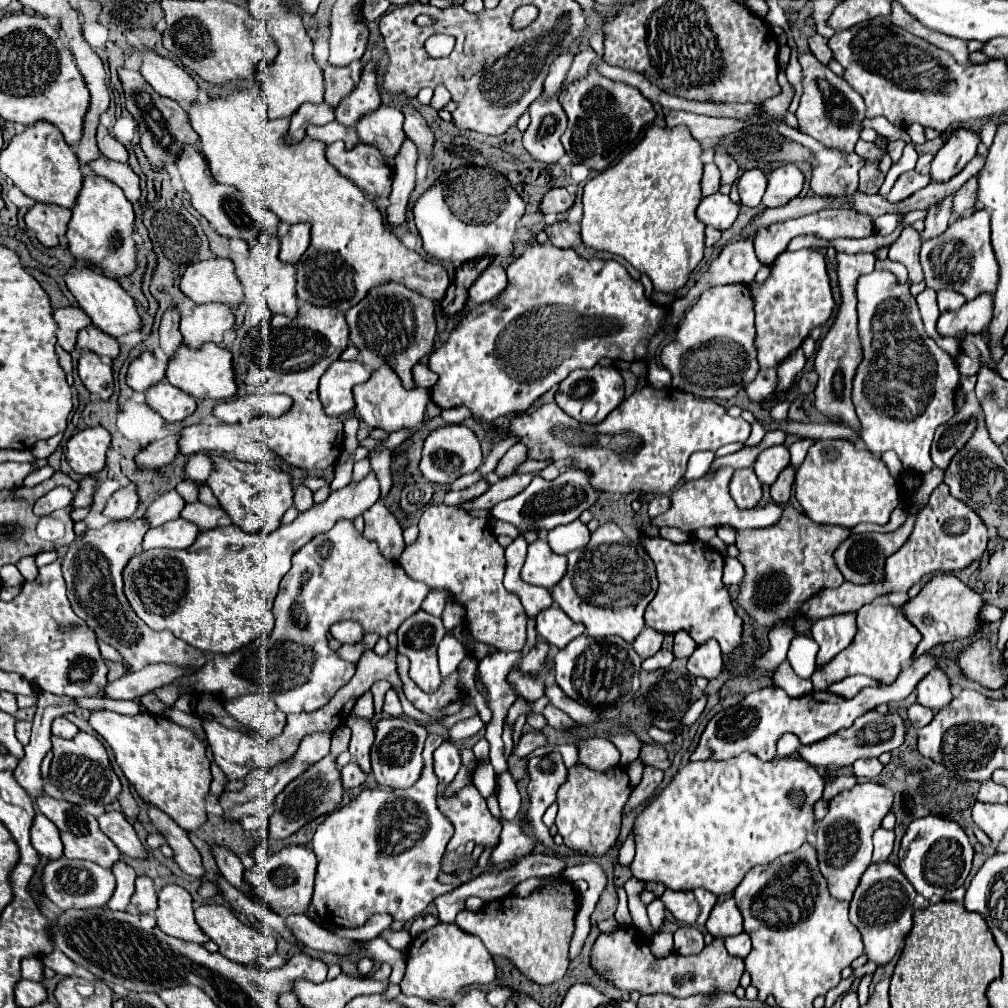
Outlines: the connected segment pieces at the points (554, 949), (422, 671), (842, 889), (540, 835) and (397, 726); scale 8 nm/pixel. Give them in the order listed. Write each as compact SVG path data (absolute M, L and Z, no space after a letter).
M552 878L550 884L536 888L526 898L508 894L484 904L476 914L472 910L462 910L456 916L456 924L464 932L478 936L492 956L512 960L518 970L536 984L552 984L566 974L570 964L568 948L574 934L578 904L580 894L574 890L572 882L566 878Z
M418 610L398 628L398 652L410 660L410 678L424 690L436 692L442 678L438 670L436 648L446 636L440 618Z
M878 782L856 784L852 790L840 792L830 800L826 818L816 824L816 850L820 872L824 872L832 896L848 902L852 900L860 876L872 864L872 834L880 828L882 818L890 812L892 800L892 790Z
M550 752L528 760L528 774L530 774L530 784L528 784L530 804L526 812L528 822L534 828L534 836L554 850L556 844L542 822L542 814L556 800L556 792L566 780L566 766L562 762L560 752Z
M402 716L396 718L382 718L376 724L376 740L372 744L372 774L380 786L388 788L410 788L418 782L422 768L424 768L424 742L426 742L426 728L416 720L408 720Z

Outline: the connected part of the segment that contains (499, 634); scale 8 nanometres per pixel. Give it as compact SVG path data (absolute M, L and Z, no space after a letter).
M436 504L430 506L418 522L420 534L418 540L410 546L404 548L400 556L400 566L408 572L410 578L420 580L428 584L430 588L446 588L462 606L466 606L466 620L464 624L468 626L470 634L474 640L484 642L494 646L496 650L522 650L526 646L526 622L528 616L522 608L522 602L516 594L508 592L502 584L504 578L504 548L496 542L488 518L474 518L468 512L460 512L458 508L446 506L446 504Z

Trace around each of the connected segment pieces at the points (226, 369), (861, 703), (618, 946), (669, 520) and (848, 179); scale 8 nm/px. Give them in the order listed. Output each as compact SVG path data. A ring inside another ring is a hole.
M180 342L178 350L168 362L166 368L166 380L174 384L176 388L182 388L184 392L196 396L198 400L210 398L210 400L228 400L236 394L236 382L234 382L234 370L232 370L232 354L230 350L222 348L214 342L204 342L200 348L190 348L186 342Z
M924 654L918 660L914 660L908 668L904 668L898 678L888 686L878 688L864 688L854 698L842 698L832 692L810 692L808 696L790 698L782 688L762 688L752 694L748 694L744 700L740 700L734 706L728 706L720 710L706 726L706 730L700 736L698 748L692 752L690 760L730 760L738 756L740 752L750 752L758 756L760 760L772 760L776 754L776 742L782 734L794 734L802 744L814 744L820 742L832 734L836 734L842 728L850 728L858 716L864 712L876 708L878 704L888 704L894 700L904 700L920 678L926 676L928 670L932 670L938 664L936 656Z
M620 926L618 930L610 934L602 932L592 946L590 966L608 984L624 992L634 992L634 990L638 990L640 994L664 992L676 998L688 998L694 994L734 992L740 986L740 976L744 972L744 960L730 956L724 948L722 938L716 938L710 946L706 946L696 956L680 956L674 952L666 958L654 958L646 942L648 938L642 936L640 930L628 928L628 926Z
M718 468L716 472L708 472L706 476L698 480L684 480L680 486L670 494L670 508L656 516L652 522L662 528L662 526L674 526L680 528L682 532L696 532L702 526L722 526L730 524L736 530L746 530L746 528L768 528L774 526L776 520L782 518L782 506L780 504L766 504L764 508L752 508L752 510L740 510L736 508L732 496L728 494L728 484L732 478L734 470L732 468Z
M784 122L778 124L768 124L770 128L778 130L782 136L786 136L788 140L794 140L806 148L810 148L814 152L814 170L812 170L812 180L810 180L810 188L816 196L824 196L824 198L836 198L836 196L852 196L854 192L858 192L858 170L864 166L864 160L856 154L856 152L838 152L834 148L826 148L824 144L820 144L818 140L814 140L808 134L802 134L800 130L790 128Z

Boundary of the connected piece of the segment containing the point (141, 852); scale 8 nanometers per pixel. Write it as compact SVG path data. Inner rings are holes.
M106 812L98 818L100 828L104 828L104 834L112 838L112 842L118 846L118 850L130 858L148 858L148 852L144 844L138 840L134 826L126 820L122 812Z

